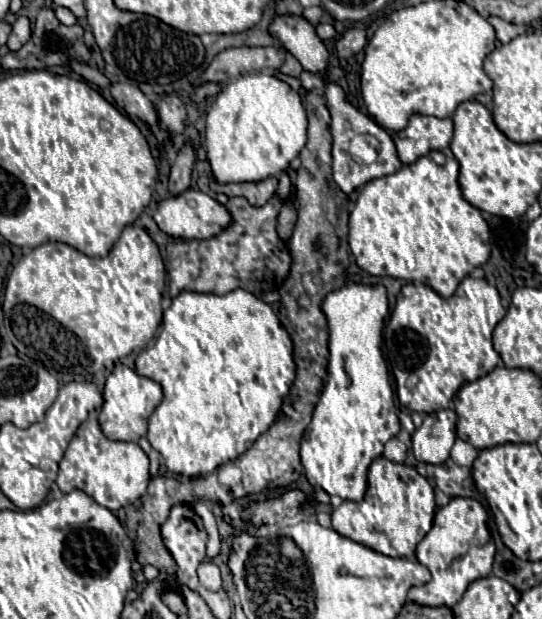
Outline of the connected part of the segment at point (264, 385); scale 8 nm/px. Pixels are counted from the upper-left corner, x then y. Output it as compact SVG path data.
M244 289L226 295L182 291L164 311L162 327L152 345L136 357L136 371L162 385L164 399L148 419L148 441L164 457L168 471L200 477L218 465L242 455L280 411L284 395L294 381L292 341L271 305Z

